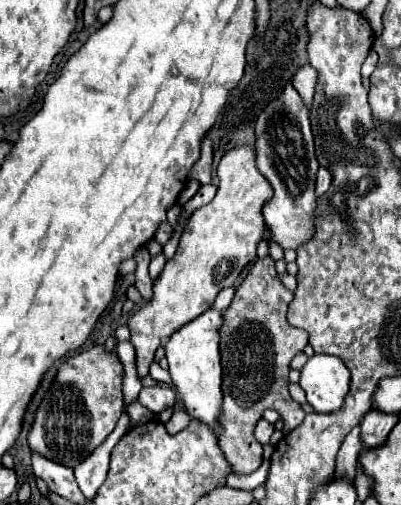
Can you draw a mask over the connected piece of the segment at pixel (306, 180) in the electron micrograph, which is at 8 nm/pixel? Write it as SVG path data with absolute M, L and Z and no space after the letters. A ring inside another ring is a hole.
M287 83L283 93L259 115L255 125L255 147L257 167L275 191L273 199L263 209L269 241L279 243L283 249L299 249L315 235L317 157L309 125L309 111L291 83Z

